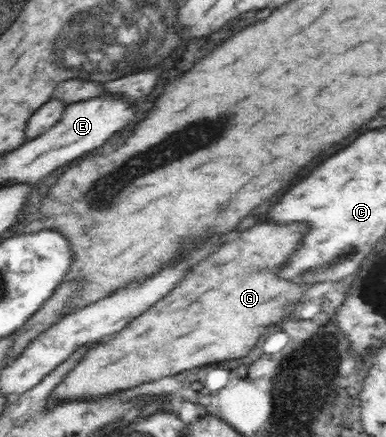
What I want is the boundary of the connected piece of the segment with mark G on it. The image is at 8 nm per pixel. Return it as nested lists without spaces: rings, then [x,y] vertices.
[[[257,223],[245,231],[229,234],[223,245],[191,269],[167,296],[131,320],[121,331],[88,347],[86,355],[64,377],[55,397],[99,397],[99,393],[119,393],[119,389],[133,389],[141,383],[151,383],[207,363],[245,357],[257,345],[259,337],[269,333],[267,329],[271,325],[287,317],[283,314],[287,313],[287,307],[309,291],[277,276],[279,265],[297,249],[305,233],[307,226],[303,223]]]

